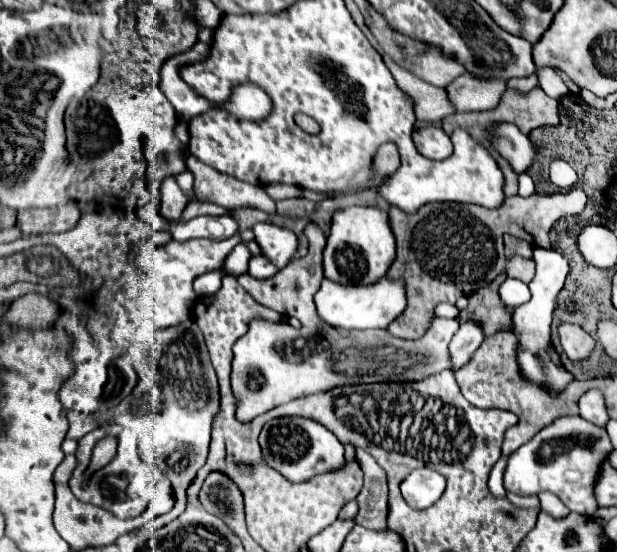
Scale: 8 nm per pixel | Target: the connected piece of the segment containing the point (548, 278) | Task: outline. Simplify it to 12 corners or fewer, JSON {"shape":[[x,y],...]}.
{"shape":[[534,249],[532,299],[512,313],[524,379],[564,391],[572,373],[550,357],[550,325],[568,273]]}

